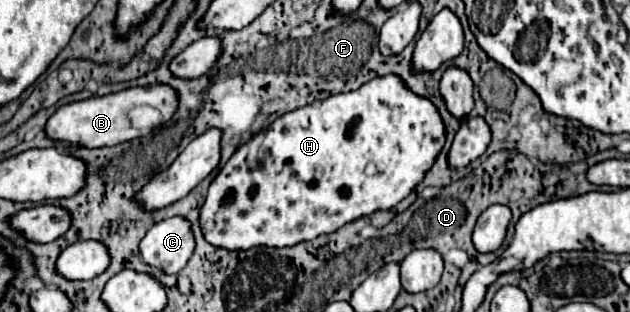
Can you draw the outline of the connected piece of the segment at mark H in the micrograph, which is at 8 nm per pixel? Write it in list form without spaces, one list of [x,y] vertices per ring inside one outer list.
[[[389,73],[389,75],[383,75],[383,77],[375,77],[355,91],[339,93],[339,95],[333,95],[333,97],[321,101],[319,105],[305,105],[305,107],[299,107],[291,113],[285,113],[283,117],[273,121],[273,125],[269,125],[269,129],[261,131],[249,143],[245,143],[241,149],[237,149],[237,153],[227,161],[227,165],[221,169],[221,173],[215,177],[215,181],[211,183],[211,187],[207,191],[205,205],[201,209],[201,229],[205,229],[205,239],[211,245],[225,247],[225,249],[251,249],[251,247],[257,247],[257,245],[289,247],[289,245],[297,245],[301,241],[311,241],[311,239],[315,239],[323,233],[337,231],[339,227],[343,227],[349,221],[371,215],[379,209],[395,207],[399,201],[403,201],[423,181],[425,173],[431,169],[431,165],[439,157],[443,145],[445,145],[445,125],[441,121],[437,107],[427,97],[413,93],[403,83],[403,79],[399,75]]]

